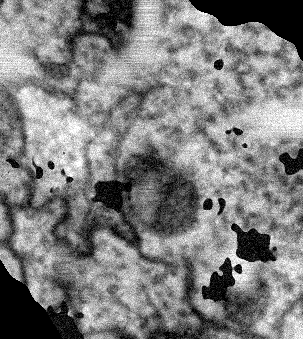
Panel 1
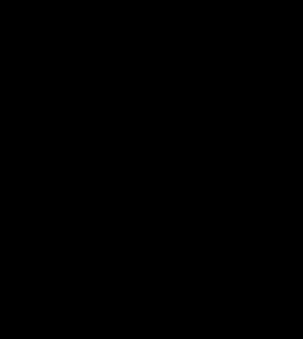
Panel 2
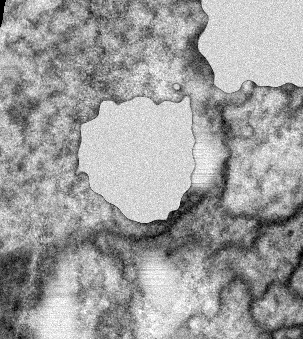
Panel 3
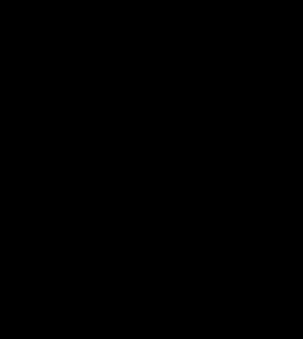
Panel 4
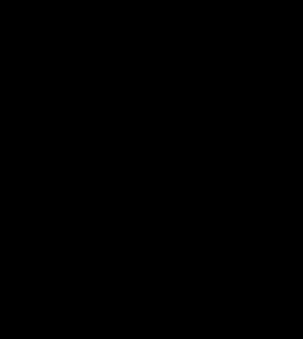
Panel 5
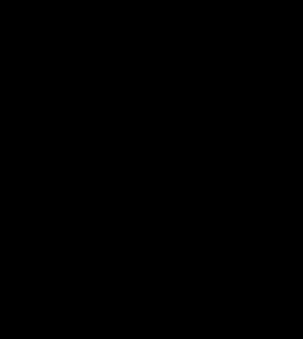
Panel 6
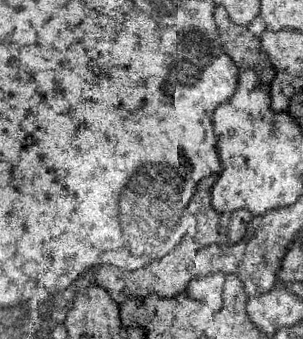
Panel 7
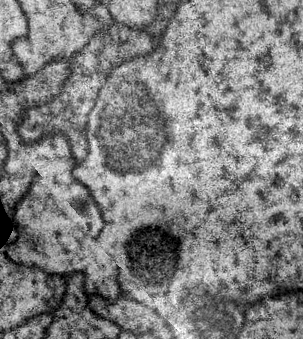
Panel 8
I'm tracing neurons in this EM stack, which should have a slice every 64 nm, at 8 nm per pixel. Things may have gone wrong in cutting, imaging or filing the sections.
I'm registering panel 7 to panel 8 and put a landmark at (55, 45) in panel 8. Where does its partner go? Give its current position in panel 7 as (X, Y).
(181, 318)

